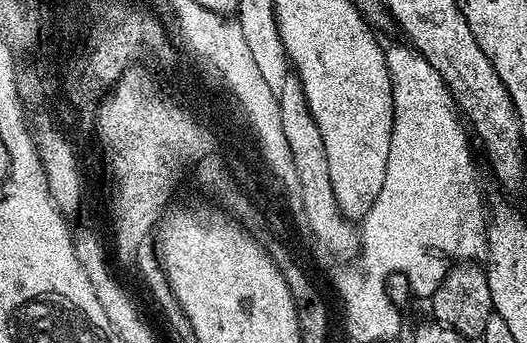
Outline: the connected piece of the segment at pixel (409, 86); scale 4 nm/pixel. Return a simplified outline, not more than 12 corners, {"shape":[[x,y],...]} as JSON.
{"shape":[[408,44],[385,59],[391,152],[359,222],[379,290],[429,300],[485,254],[470,135]]}

